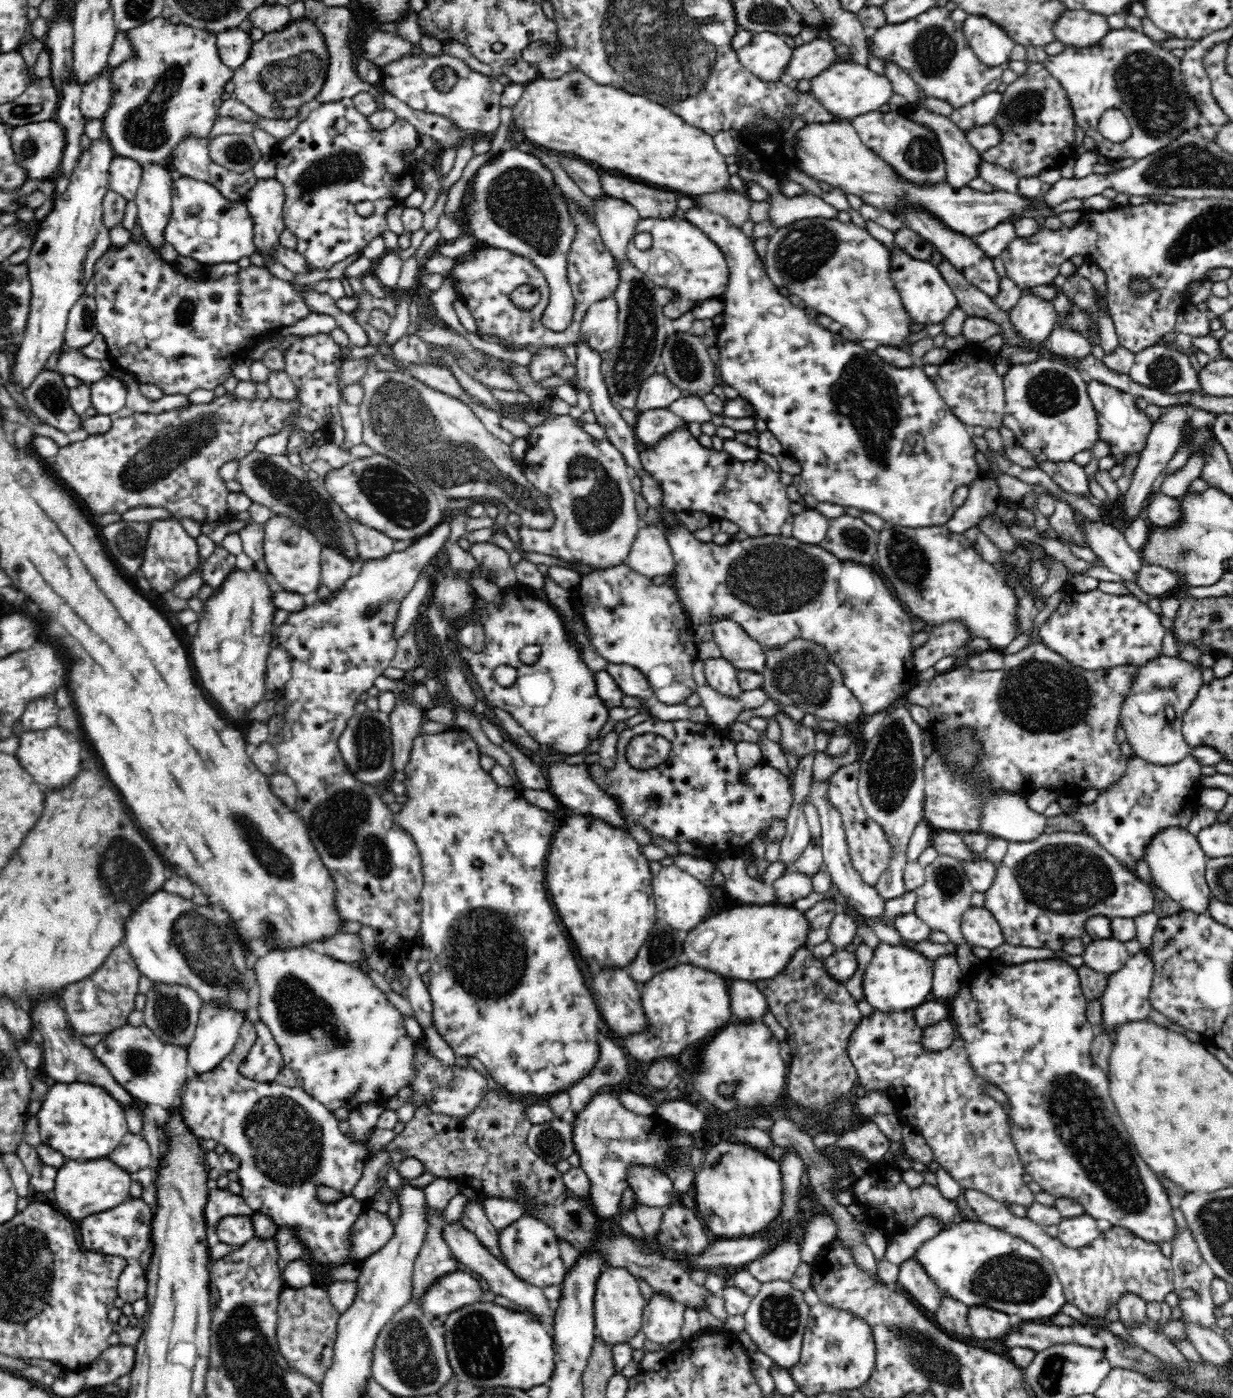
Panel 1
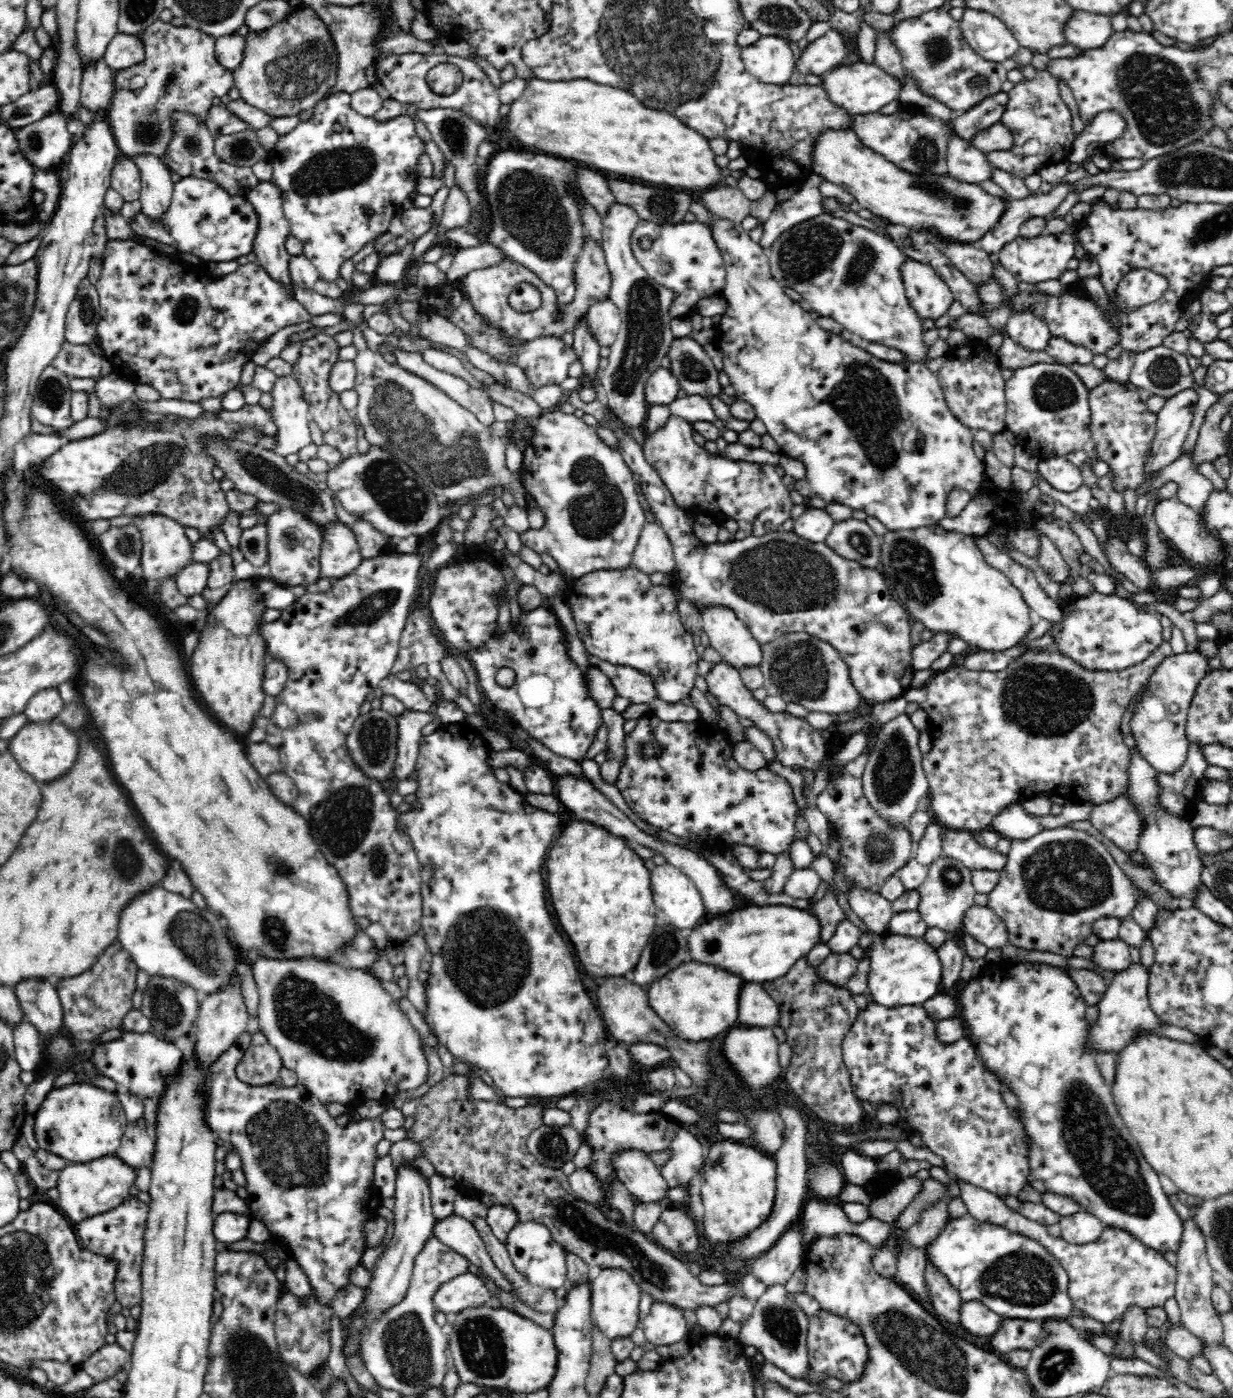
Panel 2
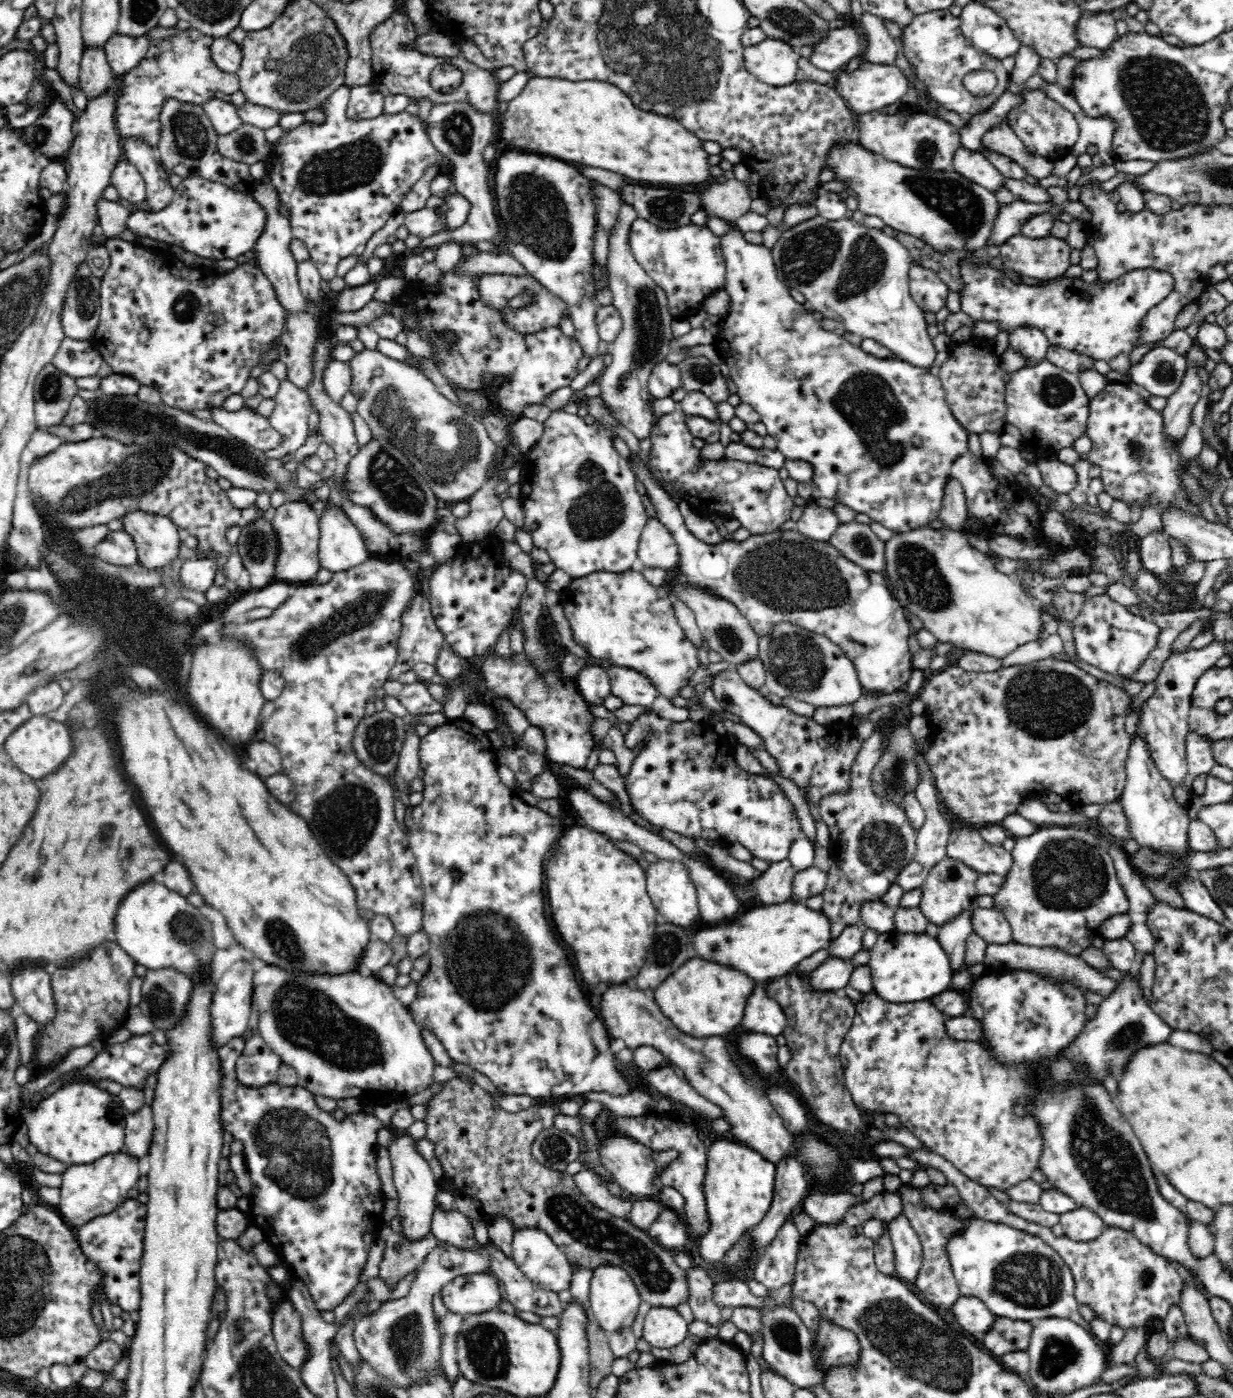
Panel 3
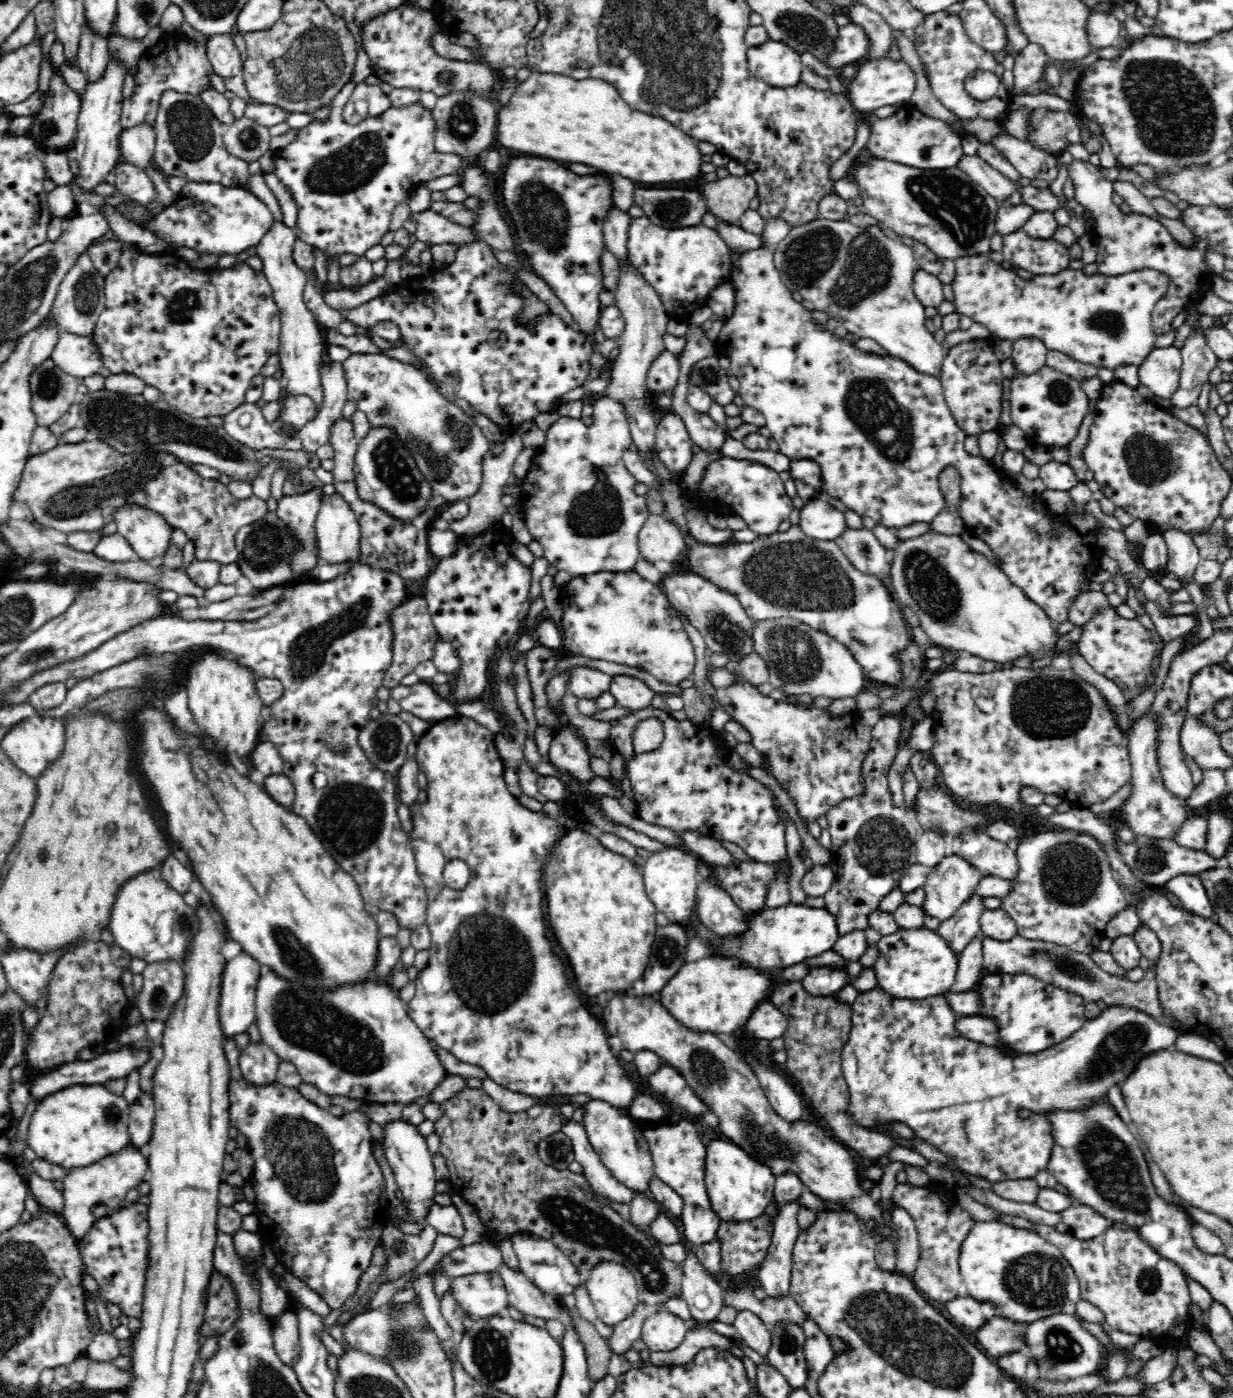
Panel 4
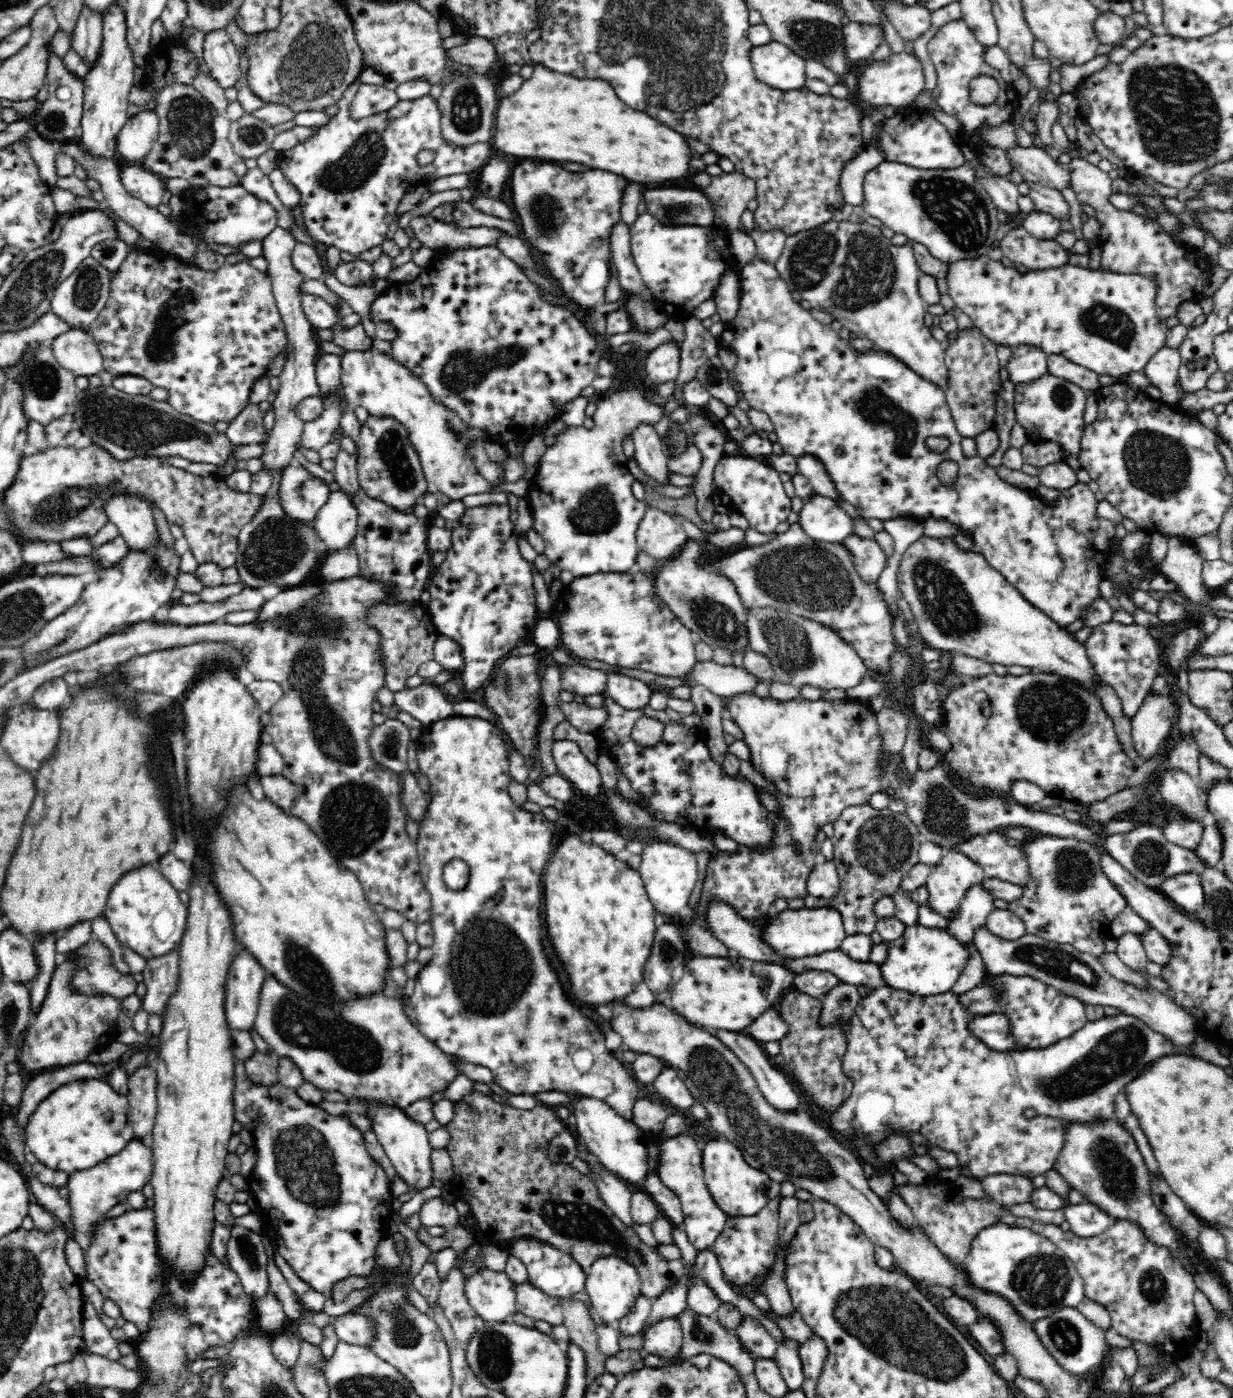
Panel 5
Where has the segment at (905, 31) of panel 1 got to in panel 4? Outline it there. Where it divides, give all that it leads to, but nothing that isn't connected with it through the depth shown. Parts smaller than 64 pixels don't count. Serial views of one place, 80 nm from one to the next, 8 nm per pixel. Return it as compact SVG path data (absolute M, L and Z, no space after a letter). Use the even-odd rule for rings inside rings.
M946 11L926 16L924 24L911 35L916 53L921 62L926 65L927 79L935 97L960 120L994 120L1003 122L1010 113L1009 104L1012 102L1012 93L1005 86L1000 86L998 92L988 100L980 101L972 98L965 89L966 77L982 69L992 72L1002 79L1003 64L995 60L995 54L990 53L974 43L959 16L951 16Z

